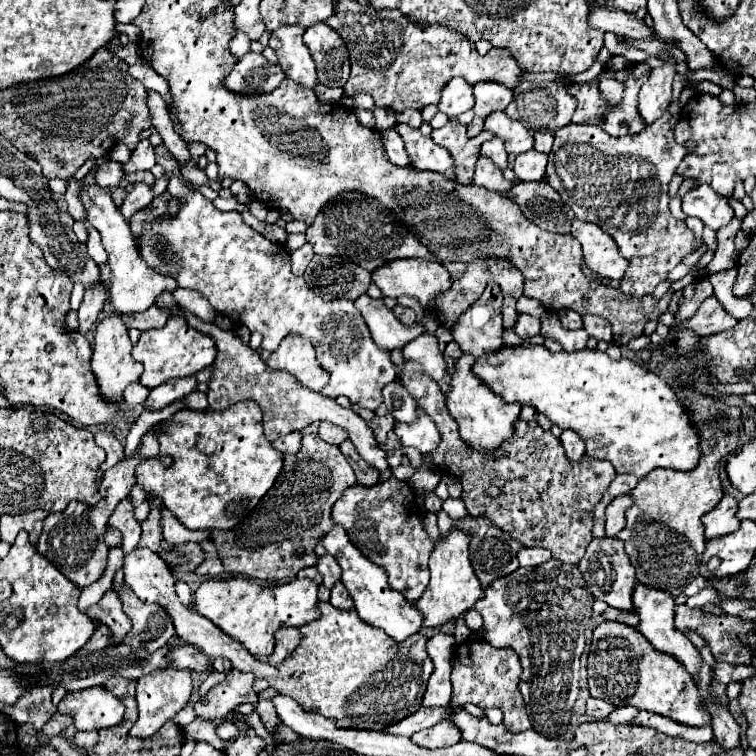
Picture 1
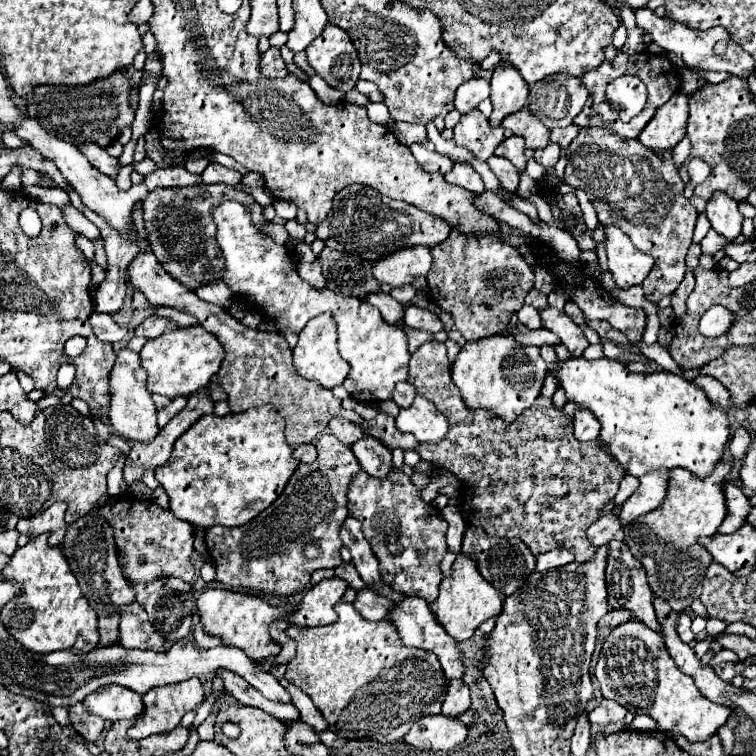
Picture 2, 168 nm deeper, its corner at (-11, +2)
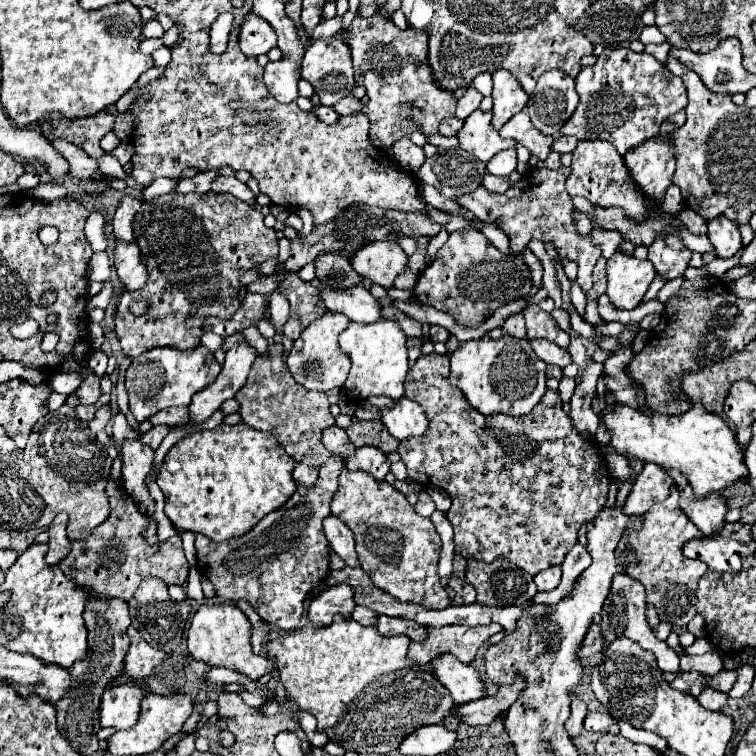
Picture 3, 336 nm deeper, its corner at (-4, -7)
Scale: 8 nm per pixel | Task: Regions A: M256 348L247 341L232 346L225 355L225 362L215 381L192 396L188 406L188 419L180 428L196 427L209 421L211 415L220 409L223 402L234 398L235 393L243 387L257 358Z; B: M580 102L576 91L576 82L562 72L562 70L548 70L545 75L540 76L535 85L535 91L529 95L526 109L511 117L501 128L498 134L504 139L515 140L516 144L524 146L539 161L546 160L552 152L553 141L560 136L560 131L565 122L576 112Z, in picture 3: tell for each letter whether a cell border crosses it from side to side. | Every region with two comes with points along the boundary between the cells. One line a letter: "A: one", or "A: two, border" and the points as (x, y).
A: one
B: two, border (526, 109), (530, 121), (541, 132), (554, 138)

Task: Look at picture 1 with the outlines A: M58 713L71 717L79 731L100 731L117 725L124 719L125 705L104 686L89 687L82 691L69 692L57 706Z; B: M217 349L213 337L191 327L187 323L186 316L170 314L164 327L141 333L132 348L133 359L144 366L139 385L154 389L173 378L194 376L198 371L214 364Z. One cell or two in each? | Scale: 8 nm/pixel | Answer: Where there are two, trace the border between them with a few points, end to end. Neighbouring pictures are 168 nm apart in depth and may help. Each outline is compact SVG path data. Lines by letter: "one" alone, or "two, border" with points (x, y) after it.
A: one
B: one

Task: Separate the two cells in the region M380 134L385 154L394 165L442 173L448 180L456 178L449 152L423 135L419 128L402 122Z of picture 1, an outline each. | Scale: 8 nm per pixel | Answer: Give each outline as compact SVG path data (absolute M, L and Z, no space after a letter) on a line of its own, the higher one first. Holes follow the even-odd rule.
M402 122L397 128L403 138L411 166L416 169L442 173L448 177L448 180L456 178L454 161L447 150L436 145L430 137L423 135L415 126Z
M396 126L389 127L385 131L380 131L380 134L383 149L389 161L397 166L411 166L408 153L405 151L403 138L400 132L398 132L398 128Z

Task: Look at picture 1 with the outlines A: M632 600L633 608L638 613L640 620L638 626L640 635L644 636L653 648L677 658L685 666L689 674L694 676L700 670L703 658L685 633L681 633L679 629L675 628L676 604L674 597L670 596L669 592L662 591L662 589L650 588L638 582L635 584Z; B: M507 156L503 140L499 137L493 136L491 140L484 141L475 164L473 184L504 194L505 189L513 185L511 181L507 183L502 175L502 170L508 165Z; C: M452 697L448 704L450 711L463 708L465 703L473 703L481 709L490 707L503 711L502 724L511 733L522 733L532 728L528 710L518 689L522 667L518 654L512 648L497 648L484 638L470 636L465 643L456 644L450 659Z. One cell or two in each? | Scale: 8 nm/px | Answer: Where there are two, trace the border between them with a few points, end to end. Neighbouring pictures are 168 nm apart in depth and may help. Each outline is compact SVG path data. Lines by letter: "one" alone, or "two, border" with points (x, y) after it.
A: one
B: two, border (480, 156), (488, 157), (498, 168), (502, 169)
C: one

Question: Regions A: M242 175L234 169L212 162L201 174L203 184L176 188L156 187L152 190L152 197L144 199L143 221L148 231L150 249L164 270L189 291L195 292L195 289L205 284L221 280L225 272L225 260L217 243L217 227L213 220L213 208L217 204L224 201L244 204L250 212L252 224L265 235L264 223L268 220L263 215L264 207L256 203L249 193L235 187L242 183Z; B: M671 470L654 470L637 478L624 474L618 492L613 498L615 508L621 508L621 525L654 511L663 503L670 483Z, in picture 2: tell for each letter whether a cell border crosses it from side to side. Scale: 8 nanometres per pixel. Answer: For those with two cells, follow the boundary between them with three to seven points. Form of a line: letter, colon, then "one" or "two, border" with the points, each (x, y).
A: two, border (203, 184), (224, 183), (234, 186)
B: two, border (639, 478), (637, 487), (621, 504), (621, 507)

